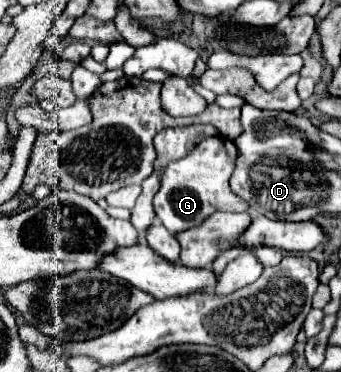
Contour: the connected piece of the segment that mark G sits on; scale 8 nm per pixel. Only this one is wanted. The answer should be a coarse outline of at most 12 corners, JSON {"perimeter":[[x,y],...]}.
{"perimeter":[[225,136],[165,168],[155,214],[171,234],[217,210],[249,212],[229,188]]}

